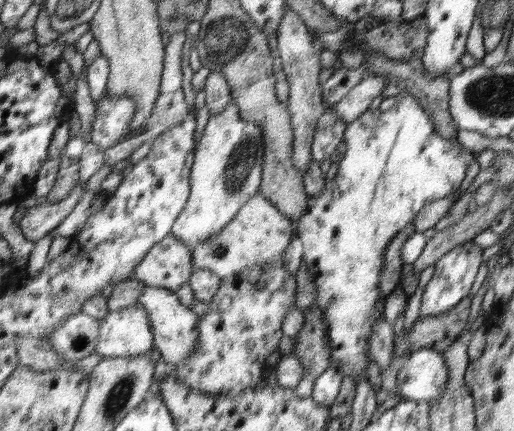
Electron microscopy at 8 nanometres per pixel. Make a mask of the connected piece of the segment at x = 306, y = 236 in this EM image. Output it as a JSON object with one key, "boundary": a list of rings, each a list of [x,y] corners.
{"boundary":[[[408,93],[409,96],[396,100],[394,106],[385,112],[381,112],[379,108],[375,110],[368,109],[365,113],[362,113],[355,121],[347,124],[346,136],[344,141],[346,143],[346,152],[343,159],[339,163],[338,171],[332,180],[326,180],[324,188],[320,191],[319,195],[313,197],[309,195],[309,207],[307,212],[301,219],[296,220],[295,232],[297,237],[303,245],[303,260],[307,268],[307,274],[309,278],[315,282],[317,286],[317,301],[316,305],[323,311],[325,319],[325,325],[327,327],[328,339],[330,340],[330,347],[332,347],[332,365],[331,367],[337,367],[337,371],[341,373],[341,376],[350,377],[361,376],[366,378],[367,365],[369,365],[370,354],[368,353],[368,340],[370,339],[371,330],[377,321],[377,318],[383,314],[383,308],[385,308],[385,297],[382,296],[381,291],[381,278],[383,269],[385,269],[385,254],[387,246],[391,244],[391,241],[398,236],[402,229],[411,225],[414,217],[423,205],[429,203],[431,200],[442,200],[443,197],[447,197],[458,191],[465,179],[465,173],[471,165],[471,161],[474,159],[474,152],[467,148],[461,147],[457,142],[450,139],[441,138],[436,132],[433,121],[425,113],[422,105],[419,105],[419,100]]]}

